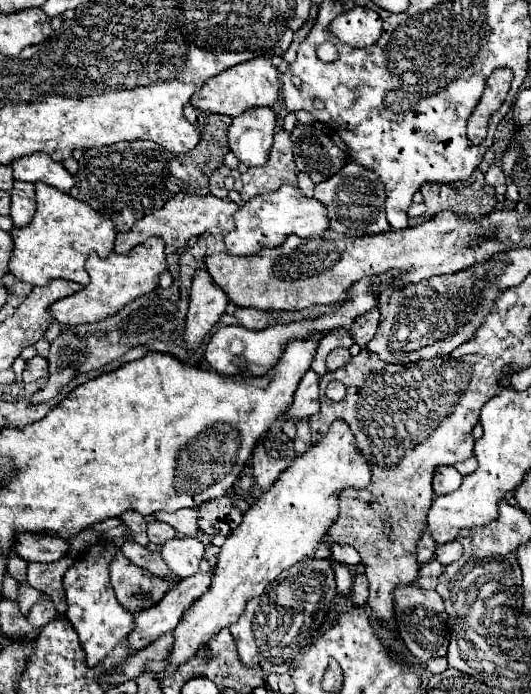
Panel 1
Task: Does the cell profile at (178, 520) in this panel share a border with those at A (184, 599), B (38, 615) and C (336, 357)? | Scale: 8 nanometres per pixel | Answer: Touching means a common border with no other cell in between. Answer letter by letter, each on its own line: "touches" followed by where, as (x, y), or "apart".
A: apart
B: apart
C: apart

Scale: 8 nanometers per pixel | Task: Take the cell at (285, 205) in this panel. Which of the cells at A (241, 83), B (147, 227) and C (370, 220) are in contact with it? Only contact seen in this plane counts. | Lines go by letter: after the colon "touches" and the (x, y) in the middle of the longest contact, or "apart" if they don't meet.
A: apart
B: touches (234, 222)
C: touches (326, 210)

